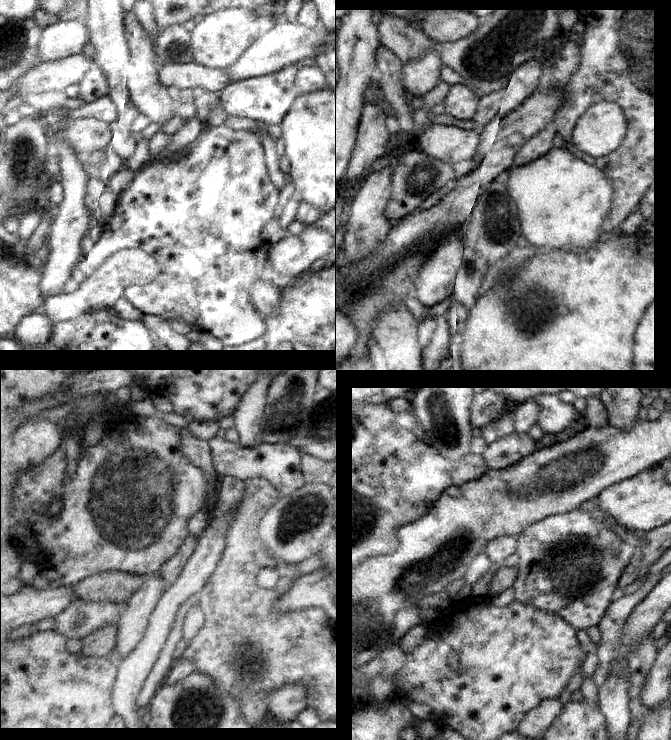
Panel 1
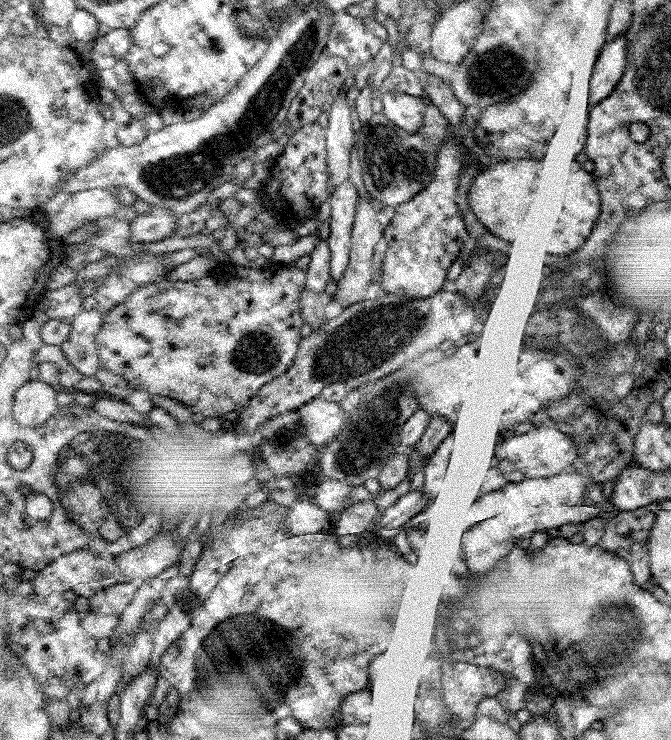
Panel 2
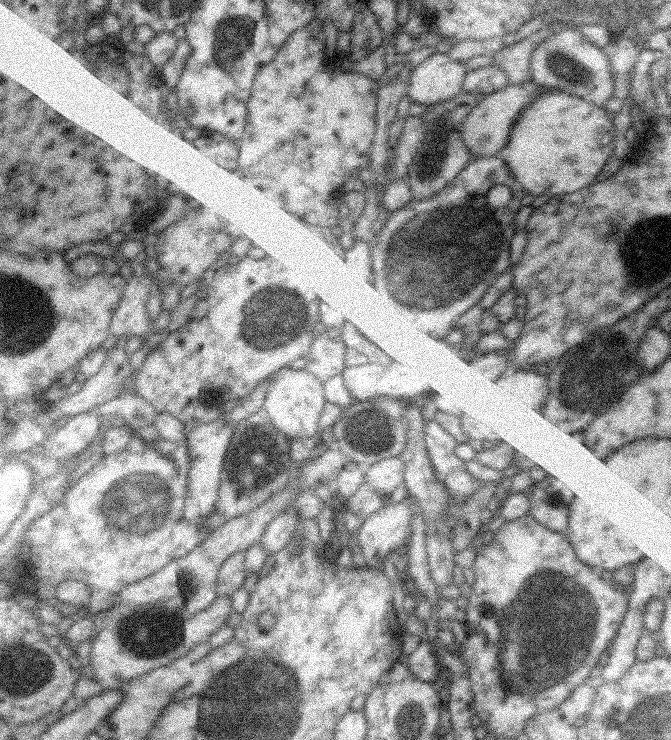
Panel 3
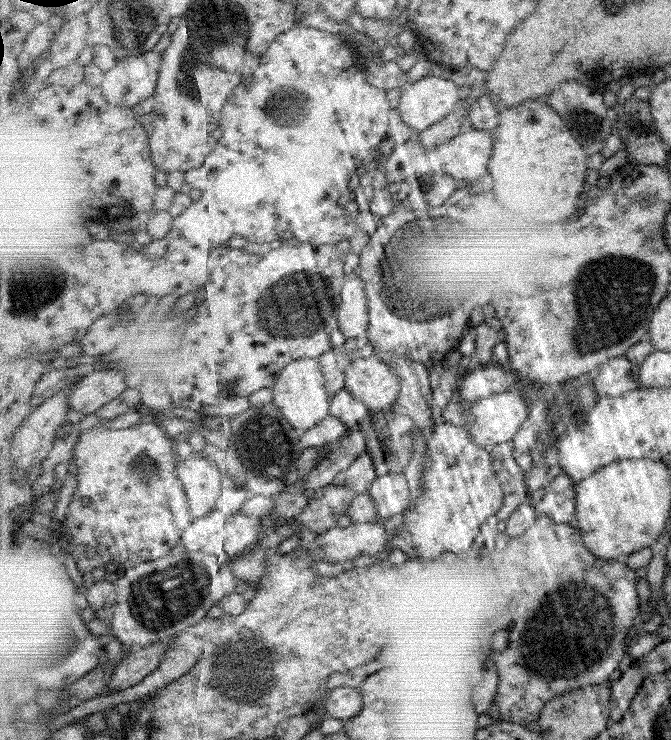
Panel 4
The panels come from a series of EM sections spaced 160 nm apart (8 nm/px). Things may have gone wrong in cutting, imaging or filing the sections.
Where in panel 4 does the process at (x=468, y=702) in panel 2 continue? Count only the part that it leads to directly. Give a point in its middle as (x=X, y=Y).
(x=238, y=677)

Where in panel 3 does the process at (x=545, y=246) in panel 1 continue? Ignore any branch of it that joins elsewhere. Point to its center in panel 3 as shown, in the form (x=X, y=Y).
(x=564, y=139)

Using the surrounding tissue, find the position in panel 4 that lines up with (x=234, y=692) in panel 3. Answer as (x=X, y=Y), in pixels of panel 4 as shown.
(x=235, y=648)

